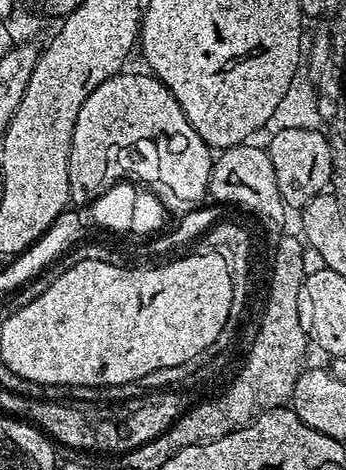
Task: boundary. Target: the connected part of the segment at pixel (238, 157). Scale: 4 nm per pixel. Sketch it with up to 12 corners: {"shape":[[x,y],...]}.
{"shape":[[267,148],[223,150],[212,162],[211,200],[268,221],[286,206]]}

